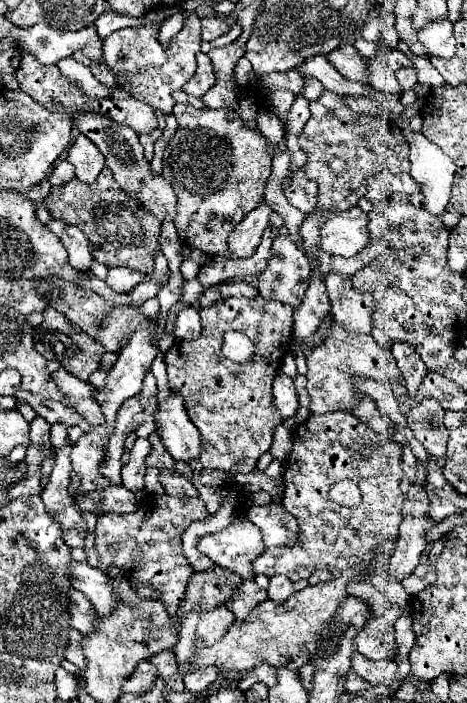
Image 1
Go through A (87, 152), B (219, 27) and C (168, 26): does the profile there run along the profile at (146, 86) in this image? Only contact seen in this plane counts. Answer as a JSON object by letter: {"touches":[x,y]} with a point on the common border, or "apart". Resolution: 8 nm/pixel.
{"A":"apart","B":{"touches":[201,29]},"C":{"touches":[179,32]}}

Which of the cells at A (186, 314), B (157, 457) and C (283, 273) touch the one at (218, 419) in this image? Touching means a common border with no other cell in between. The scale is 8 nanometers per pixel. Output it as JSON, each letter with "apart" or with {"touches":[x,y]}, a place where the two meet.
{"A":{"touches":[198,335]},"B":"apart","C":{"touches":[284,303]}}

